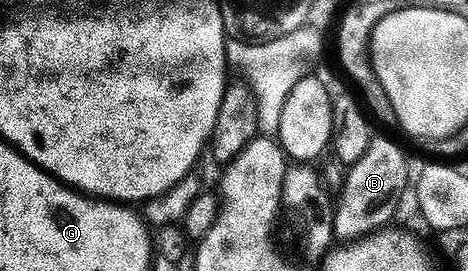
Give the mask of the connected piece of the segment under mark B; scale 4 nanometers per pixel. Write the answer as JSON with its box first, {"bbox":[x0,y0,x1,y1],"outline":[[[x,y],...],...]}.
{"bbox":[334,136,410,244],"outline":[[[378,136],[347,174],[350,175],[342,186],[342,195],[336,198],[334,211],[334,236],[342,244],[358,242],[395,221],[395,203],[410,184],[408,155],[392,139]]]}

